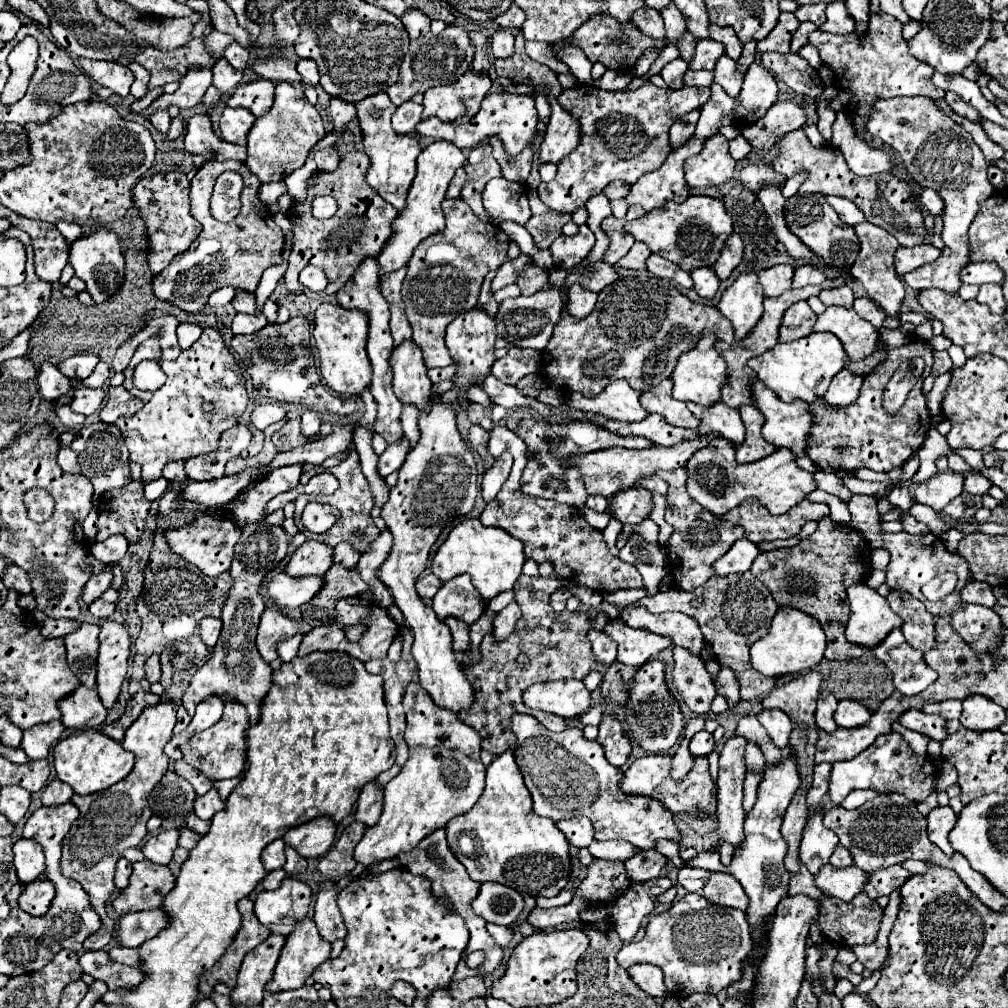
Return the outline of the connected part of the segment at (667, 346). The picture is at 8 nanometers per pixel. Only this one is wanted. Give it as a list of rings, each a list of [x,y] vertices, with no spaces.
[[[638,274],[616,280],[598,294],[596,308],[584,318],[576,320],[572,316],[562,316],[562,320],[554,328],[554,336],[542,352],[542,372],[546,380],[560,386],[568,392],[580,392],[582,396],[598,396],[612,380],[626,380],[638,392],[646,392],[648,388],[660,384],[662,380],[672,376],[676,360],[696,346],[704,330],[712,330],[718,340],[726,344],[734,342],[732,324],[712,306],[692,302],[682,296],[670,280],[660,280],[654,276]]]

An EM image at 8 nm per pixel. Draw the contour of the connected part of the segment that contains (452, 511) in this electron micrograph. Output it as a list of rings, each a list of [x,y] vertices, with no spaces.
[[[438,394],[434,396],[432,410],[428,414],[420,412],[418,426],[422,436],[416,448],[408,452],[406,462],[398,472],[398,484],[390,490],[390,500],[382,508],[382,518],[394,536],[394,544],[376,576],[388,588],[394,604],[400,608],[408,628],[414,634],[412,654],[418,664],[420,684],[424,684],[440,708],[460,714],[474,704],[474,688],[464,676],[464,666],[452,650],[450,628],[436,618],[424,600],[420,600],[414,584],[426,570],[430,550],[440,532],[454,518],[472,512],[478,494],[478,472],[474,454],[456,428],[456,412],[452,406],[442,404]]]

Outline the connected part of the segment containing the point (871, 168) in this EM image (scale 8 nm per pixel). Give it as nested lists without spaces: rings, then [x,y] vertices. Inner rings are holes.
[[[838,112],[832,126],[832,146],[840,148],[850,170],[858,176],[870,176],[878,172],[892,172],[896,168],[894,156],[884,148],[872,148],[852,128],[852,120],[846,112]]]

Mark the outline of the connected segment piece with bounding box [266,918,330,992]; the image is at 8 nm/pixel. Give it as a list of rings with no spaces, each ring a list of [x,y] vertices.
[[[306,918],[304,922],[296,924],[296,930],[286,938],[286,944],[282,948],[282,954],[278,958],[276,970],[274,970],[274,978],[272,982],[266,986],[268,992],[284,992],[284,990],[296,990],[300,986],[306,984],[306,980],[312,976],[312,972],[320,966],[320,962],[330,958],[330,942],[326,942],[320,934],[316,924]]]

